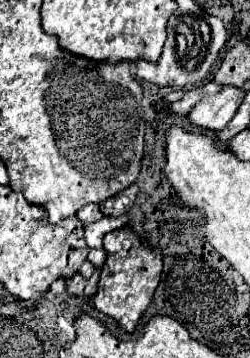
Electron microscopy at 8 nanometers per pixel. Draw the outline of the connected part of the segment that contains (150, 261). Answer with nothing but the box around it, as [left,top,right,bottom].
[94,227,162,333]

